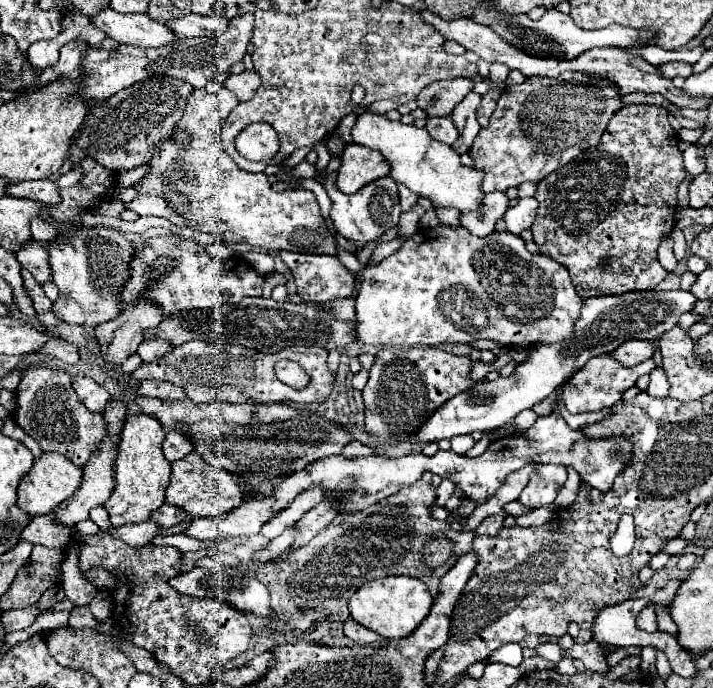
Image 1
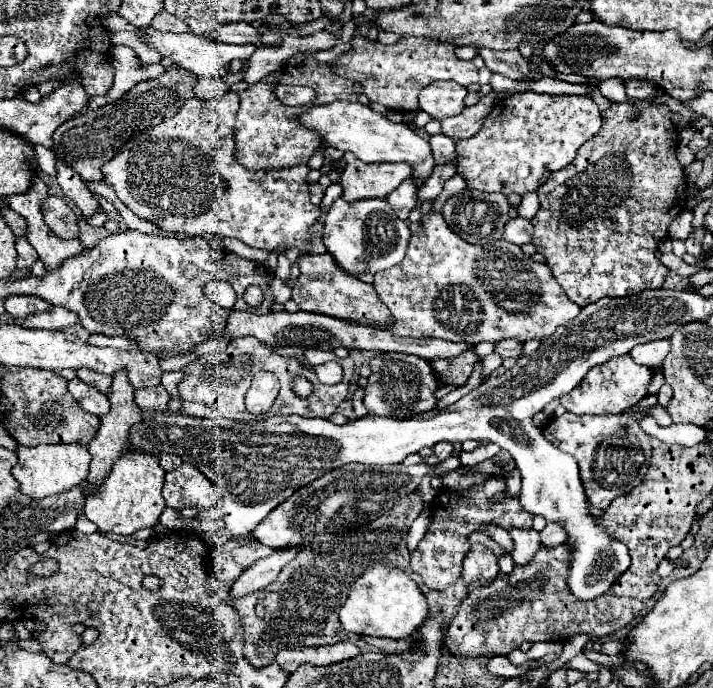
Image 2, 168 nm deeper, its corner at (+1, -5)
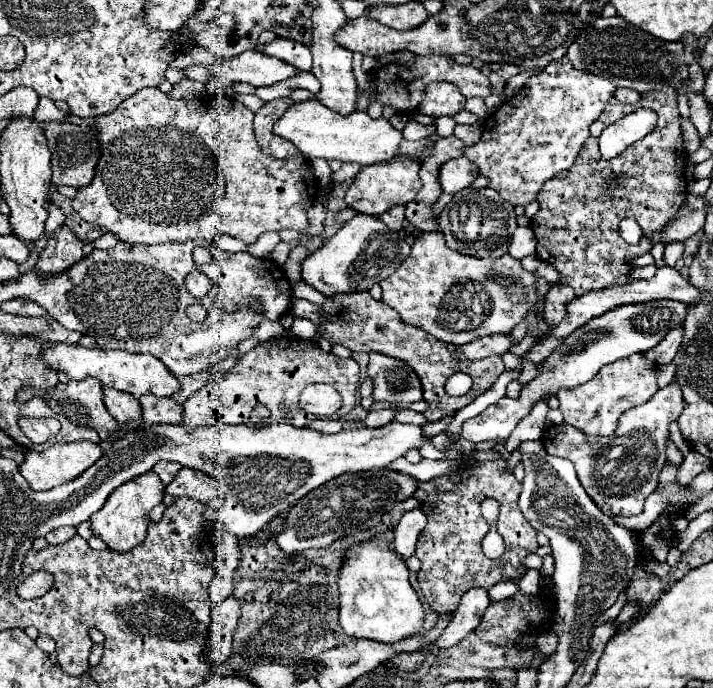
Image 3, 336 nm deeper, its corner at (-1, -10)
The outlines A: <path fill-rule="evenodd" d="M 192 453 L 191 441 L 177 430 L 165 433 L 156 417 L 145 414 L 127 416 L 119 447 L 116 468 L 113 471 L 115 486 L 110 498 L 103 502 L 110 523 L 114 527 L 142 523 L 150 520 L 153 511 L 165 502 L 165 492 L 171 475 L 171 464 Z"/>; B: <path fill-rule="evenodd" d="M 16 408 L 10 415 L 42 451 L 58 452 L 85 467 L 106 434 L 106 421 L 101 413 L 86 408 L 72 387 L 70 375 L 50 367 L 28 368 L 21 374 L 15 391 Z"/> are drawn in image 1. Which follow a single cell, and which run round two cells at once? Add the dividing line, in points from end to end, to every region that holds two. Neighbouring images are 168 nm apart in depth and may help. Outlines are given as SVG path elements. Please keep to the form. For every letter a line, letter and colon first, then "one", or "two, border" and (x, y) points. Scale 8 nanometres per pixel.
A: two, border (165, 433), (161, 444), (161, 451), (164, 458), (170, 464)
B: one

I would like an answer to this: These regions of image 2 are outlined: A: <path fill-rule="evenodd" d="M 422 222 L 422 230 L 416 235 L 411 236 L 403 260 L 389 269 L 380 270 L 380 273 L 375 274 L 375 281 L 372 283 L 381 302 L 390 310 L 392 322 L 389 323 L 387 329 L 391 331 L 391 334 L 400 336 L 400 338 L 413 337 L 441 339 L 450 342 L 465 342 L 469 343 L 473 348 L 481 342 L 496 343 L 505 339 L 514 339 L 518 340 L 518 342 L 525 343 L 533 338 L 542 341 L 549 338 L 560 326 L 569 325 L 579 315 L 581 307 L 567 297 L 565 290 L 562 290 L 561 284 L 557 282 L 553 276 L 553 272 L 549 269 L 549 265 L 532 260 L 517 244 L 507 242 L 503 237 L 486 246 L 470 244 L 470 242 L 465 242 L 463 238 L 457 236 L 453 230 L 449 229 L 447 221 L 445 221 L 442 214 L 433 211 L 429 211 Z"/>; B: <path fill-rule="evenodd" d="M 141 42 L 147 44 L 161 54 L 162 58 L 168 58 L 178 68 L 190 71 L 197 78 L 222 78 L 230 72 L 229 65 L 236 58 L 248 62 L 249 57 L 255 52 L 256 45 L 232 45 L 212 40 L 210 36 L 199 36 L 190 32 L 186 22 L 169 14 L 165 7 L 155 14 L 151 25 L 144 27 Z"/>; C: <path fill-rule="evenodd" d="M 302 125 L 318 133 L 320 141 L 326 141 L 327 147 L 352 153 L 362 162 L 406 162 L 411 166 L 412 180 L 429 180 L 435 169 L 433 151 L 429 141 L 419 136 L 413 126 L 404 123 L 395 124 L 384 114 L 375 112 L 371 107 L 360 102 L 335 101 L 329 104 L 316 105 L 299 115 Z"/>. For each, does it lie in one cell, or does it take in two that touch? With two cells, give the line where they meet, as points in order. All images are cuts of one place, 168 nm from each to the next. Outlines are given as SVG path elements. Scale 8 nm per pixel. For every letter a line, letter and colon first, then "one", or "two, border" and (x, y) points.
A: one
B: two, border (151, 25), (162, 31), (189, 31)
C: one

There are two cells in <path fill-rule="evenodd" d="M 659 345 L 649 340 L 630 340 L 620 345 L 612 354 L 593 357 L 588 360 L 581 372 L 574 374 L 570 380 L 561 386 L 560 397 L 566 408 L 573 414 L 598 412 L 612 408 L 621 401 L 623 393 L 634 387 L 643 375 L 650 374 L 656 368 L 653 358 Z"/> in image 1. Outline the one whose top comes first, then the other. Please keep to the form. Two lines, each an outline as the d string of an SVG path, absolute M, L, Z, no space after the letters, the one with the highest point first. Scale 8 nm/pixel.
M630 340L620 345L611 354L625 366L634 366L653 358L659 345L655 345L649 340Z
M611 354L607 356L593 357L588 360L581 372L574 374L570 380L561 386L560 397L566 408L573 414L584 414L587 412L598 412L612 408L621 401L623 393L634 387L643 375L650 374L656 368L655 359L644 361L634 366L625 366L616 361Z

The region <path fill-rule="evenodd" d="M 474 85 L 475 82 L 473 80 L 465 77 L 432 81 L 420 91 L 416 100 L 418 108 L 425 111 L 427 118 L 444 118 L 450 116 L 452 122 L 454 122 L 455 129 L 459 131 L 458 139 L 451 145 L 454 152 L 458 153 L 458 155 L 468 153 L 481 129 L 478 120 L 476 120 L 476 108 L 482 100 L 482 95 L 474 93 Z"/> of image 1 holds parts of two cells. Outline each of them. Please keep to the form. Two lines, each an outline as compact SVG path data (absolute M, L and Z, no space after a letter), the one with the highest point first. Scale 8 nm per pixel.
M465 77L429 82L418 94L418 108L425 111L427 118L449 117L474 85L473 80Z
M473 90L460 101L459 105L456 105L449 115L452 122L454 122L455 129L459 131L458 139L451 145L454 152L458 153L458 155L468 153L474 139L480 132L481 127L478 124L478 120L476 120L476 108L481 100L482 95L474 93Z

